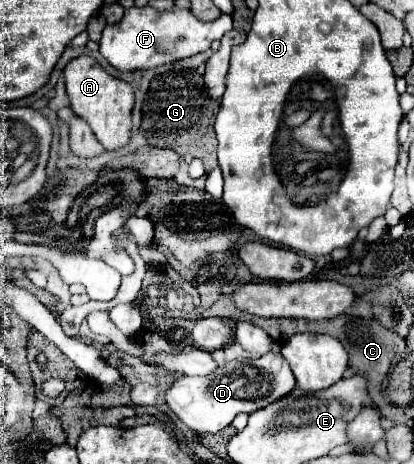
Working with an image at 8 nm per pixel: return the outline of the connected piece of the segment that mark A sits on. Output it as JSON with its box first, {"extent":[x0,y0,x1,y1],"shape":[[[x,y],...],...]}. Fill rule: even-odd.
{"extent":[65,57,133,151],"shape":[[[77,57],[67,63],[65,71],[65,87],[71,101],[71,109],[77,117],[89,123],[99,143],[107,151],[117,151],[125,147],[131,139],[131,109],[133,109],[133,87],[125,81],[111,77],[93,57]]]}

